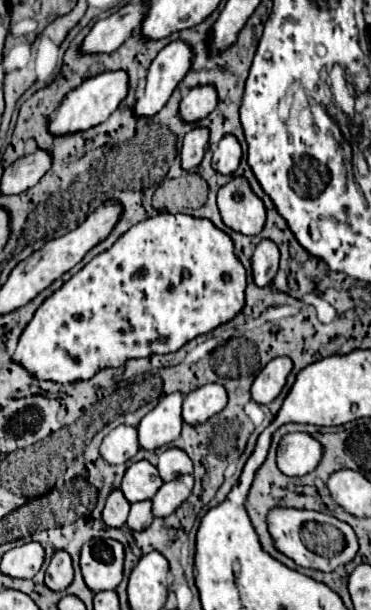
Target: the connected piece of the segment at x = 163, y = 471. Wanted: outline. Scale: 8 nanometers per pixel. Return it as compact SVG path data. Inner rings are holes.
M169 447L159 455L159 463L157 463L159 475L163 481L171 481L179 475L187 475L193 473L193 463L187 457L187 453L183 449L177 447Z

